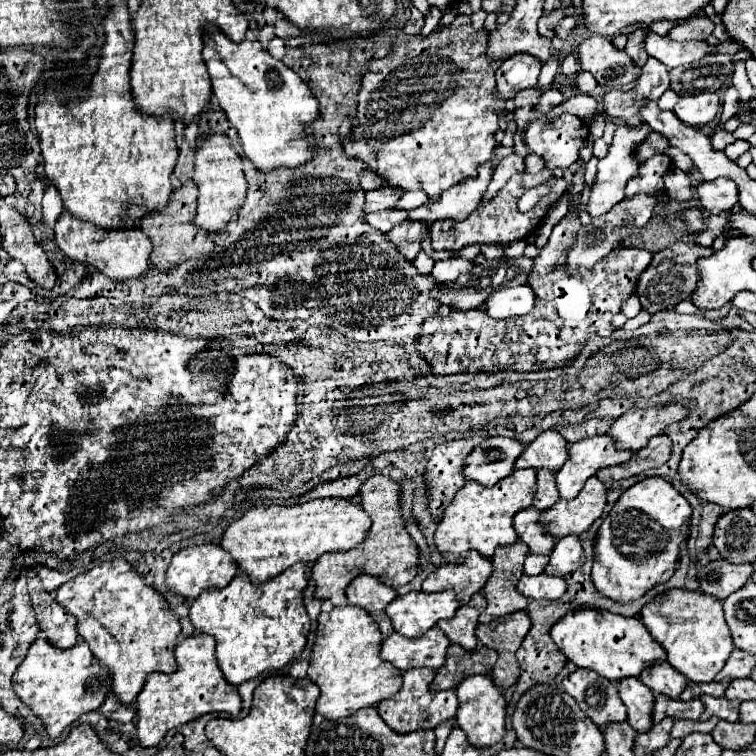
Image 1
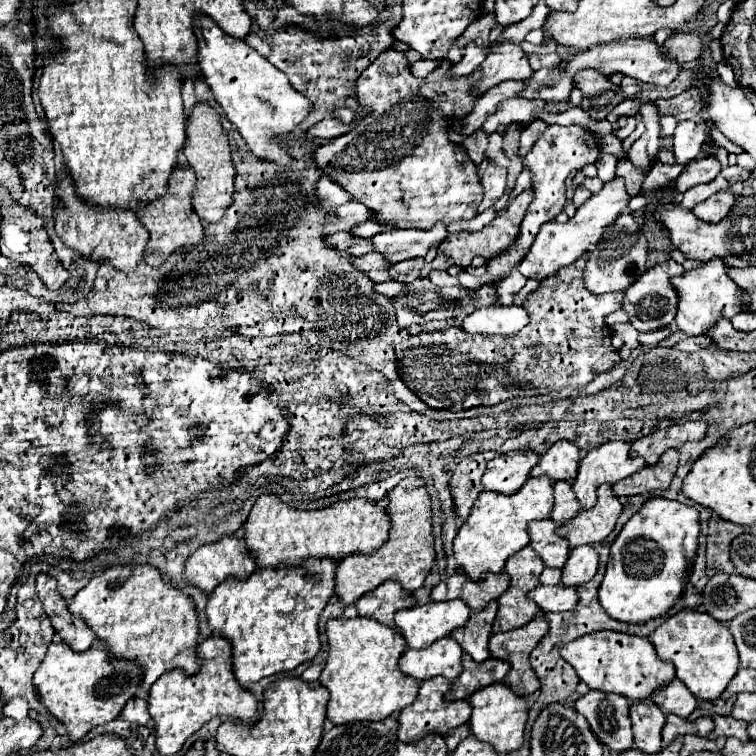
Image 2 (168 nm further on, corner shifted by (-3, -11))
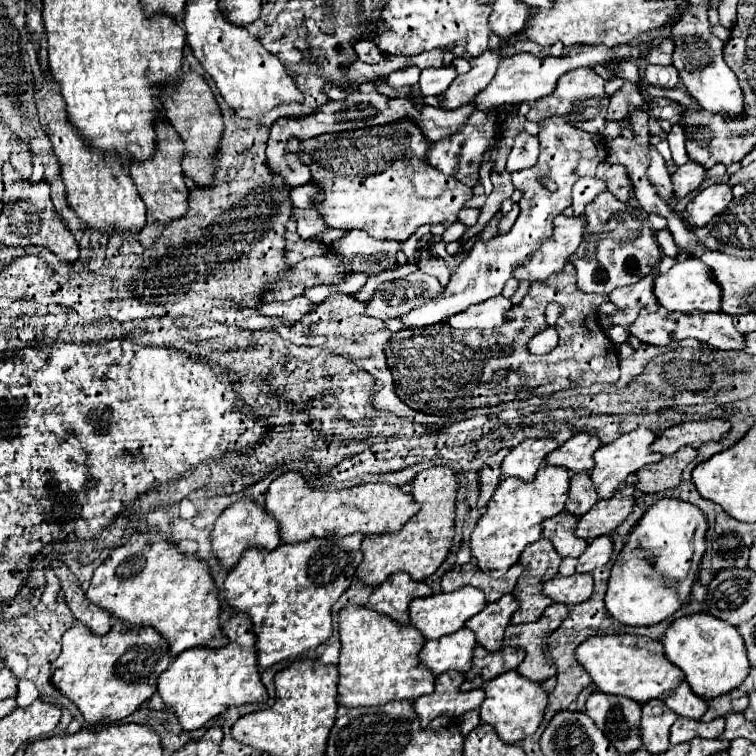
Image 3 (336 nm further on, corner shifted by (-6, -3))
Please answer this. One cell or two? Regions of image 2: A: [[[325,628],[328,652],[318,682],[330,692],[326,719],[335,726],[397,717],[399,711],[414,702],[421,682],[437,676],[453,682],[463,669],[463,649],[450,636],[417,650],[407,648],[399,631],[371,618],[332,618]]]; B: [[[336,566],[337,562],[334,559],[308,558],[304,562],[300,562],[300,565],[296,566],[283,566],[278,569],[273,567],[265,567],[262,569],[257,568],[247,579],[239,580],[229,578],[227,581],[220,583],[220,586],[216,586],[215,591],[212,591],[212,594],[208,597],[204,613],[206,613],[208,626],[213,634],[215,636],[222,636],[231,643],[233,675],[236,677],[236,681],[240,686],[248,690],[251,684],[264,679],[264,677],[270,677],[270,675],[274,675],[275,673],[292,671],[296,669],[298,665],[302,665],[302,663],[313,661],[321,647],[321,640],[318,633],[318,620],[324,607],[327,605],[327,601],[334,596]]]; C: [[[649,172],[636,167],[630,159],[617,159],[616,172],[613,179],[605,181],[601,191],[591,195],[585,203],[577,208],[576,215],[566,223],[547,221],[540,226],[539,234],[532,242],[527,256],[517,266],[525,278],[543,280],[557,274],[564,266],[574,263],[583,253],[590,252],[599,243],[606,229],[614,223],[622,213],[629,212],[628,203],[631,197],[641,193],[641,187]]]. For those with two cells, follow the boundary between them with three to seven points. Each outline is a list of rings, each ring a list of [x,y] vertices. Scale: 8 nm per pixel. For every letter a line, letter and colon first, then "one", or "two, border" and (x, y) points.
A: two, border (407, 648), (397, 658), (397, 666), (419, 684)
B: one
C: two, border (615, 176), (618, 175), (623, 180), (630, 197)

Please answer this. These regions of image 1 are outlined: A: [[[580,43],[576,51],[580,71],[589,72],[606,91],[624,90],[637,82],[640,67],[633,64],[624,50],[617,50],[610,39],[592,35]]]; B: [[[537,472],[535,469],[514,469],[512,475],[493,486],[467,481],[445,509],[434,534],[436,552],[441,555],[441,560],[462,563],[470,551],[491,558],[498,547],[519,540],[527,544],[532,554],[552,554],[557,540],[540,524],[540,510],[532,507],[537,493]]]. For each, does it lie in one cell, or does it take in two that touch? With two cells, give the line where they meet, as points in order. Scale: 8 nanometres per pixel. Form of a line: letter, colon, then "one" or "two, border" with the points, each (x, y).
A: one
B: two, border (531, 507), (521, 509), (512, 518), (513, 527), (519, 539)

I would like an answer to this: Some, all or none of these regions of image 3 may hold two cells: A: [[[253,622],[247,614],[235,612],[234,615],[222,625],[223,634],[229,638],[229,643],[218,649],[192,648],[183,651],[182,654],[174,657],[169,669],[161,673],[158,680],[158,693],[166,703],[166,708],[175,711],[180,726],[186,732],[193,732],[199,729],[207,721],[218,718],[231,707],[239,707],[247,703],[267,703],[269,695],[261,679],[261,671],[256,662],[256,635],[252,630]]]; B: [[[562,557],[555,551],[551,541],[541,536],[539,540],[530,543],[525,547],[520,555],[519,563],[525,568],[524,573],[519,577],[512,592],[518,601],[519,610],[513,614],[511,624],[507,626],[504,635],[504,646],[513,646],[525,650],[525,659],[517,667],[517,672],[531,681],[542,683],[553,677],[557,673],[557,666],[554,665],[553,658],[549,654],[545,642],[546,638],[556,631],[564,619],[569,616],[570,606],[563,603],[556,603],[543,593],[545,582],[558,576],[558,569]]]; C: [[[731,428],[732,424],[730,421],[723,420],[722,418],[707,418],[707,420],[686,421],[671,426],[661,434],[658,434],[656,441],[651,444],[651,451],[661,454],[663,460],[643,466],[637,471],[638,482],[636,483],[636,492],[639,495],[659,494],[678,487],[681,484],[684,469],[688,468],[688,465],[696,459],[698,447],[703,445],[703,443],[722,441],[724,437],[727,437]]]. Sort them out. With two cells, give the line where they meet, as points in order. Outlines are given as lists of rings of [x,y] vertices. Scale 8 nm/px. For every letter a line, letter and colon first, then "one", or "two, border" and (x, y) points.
A: one
B: two, border (554, 602), (534, 621), (511, 624)
C: two, border (697, 448), (689, 445), (681, 446), (675, 452), (663, 456)

